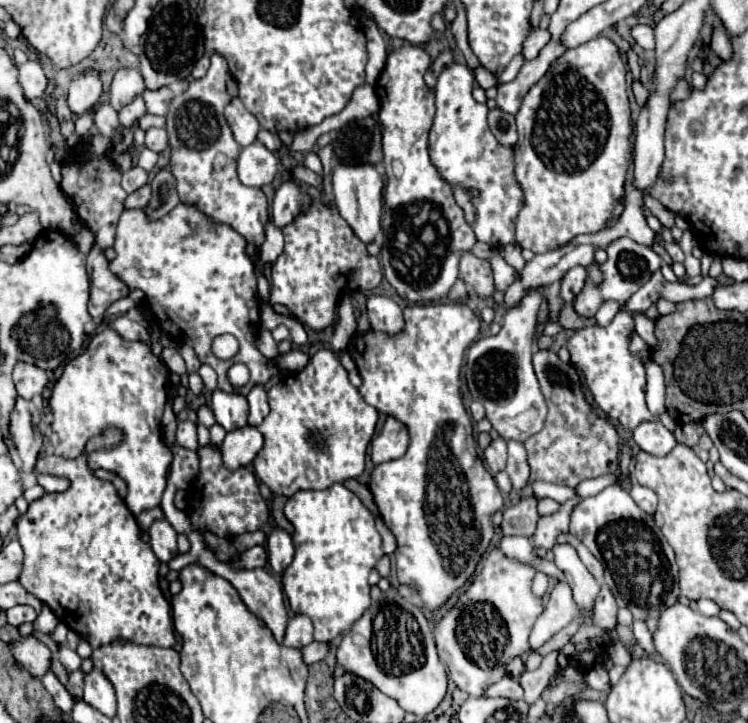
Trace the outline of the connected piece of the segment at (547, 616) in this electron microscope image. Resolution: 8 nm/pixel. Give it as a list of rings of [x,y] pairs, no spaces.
[[[559,582],[549,594],[549,602],[531,630],[531,636],[529,636],[531,650],[537,650],[547,640],[551,640],[561,628],[565,628],[575,618],[575,614],[577,614],[577,604],[573,602],[569,584]]]

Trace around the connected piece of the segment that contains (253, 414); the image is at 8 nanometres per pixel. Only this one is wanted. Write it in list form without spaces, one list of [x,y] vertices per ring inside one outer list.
[[[255,386],[247,394],[249,402],[249,426],[259,426],[263,418],[269,414],[269,404],[267,404],[267,392],[263,386]]]

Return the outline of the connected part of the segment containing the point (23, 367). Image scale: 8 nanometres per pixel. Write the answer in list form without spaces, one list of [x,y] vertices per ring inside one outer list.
[[[17,362],[13,368],[13,382],[15,382],[17,394],[31,400],[33,396],[43,392],[43,388],[47,384],[47,374],[39,366],[33,366],[27,362]]]

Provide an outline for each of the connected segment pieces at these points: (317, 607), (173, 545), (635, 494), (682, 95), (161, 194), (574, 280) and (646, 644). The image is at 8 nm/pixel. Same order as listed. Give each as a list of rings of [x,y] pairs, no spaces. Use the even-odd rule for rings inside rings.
[[[333,484],[325,490],[307,490],[297,492],[285,504],[285,516],[295,526],[293,544],[295,558],[283,574],[283,590],[287,594],[289,606],[293,612],[305,614],[313,620],[315,640],[331,642],[351,628],[351,624],[371,606],[369,596],[369,574],[377,564],[377,558],[383,556],[381,536],[375,528],[373,514],[361,504],[361,500],[347,490],[343,484]]]
[[[159,520],[149,528],[149,536],[151,536],[151,548],[155,552],[155,556],[161,562],[169,562],[171,558],[175,558],[179,554],[177,550],[177,532],[173,530],[173,526],[167,520]]]
[[[633,482],[629,494],[631,494],[631,498],[637,502],[637,506],[641,510],[645,510],[649,514],[655,512],[655,508],[657,508],[657,494],[651,488],[645,488],[639,482]]]
[[[681,78],[681,80],[677,82],[677,86],[671,90],[669,98],[671,98],[671,102],[679,102],[679,100],[689,98],[689,94],[691,94],[691,86],[689,86],[689,82],[687,82],[685,78]]]
[[[167,168],[159,170],[159,174],[153,178],[151,190],[153,190],[151,200],[143,208],[143,212],[147,214],[149,220],[161,220],[181,202],[177,196],[177,190],[175,190],[175,178],[169,174]]]
[[[575,266],[573,270],[569,270],[569,272],[563,276],[561,290],[559,290],[561,304],[573,304],[573,300],[577,298],[577,294],[583,290],[585,278],[587,278],[587,272],[585,272],[583,266]]]
[[[635,620],[635,622],[633,622],[633,634],[635,634],[639,646],[641,646],[645,652],[649,652],[649,654],[655,652],[655,650],[653,650],[653,638],[651,638],[651,634],[649,634],[645,622]]]

